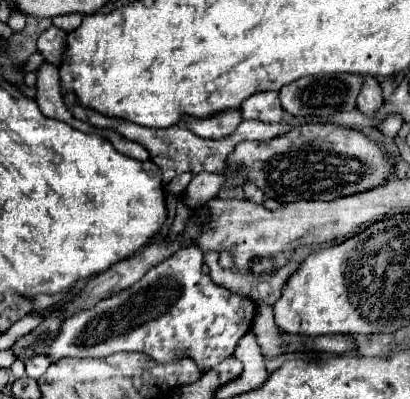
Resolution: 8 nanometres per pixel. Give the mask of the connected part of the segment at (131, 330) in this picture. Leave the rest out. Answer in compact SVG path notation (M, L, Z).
M188 246L146 272L134 288L66 318L52 348L44 354L50 362L58 362L64 356L104 358L114 352L142 352L158 364L188 356L202 370L210 370L234 354L238 340L250 332L254 316L256 304L212 282L202 272L202 250Z

